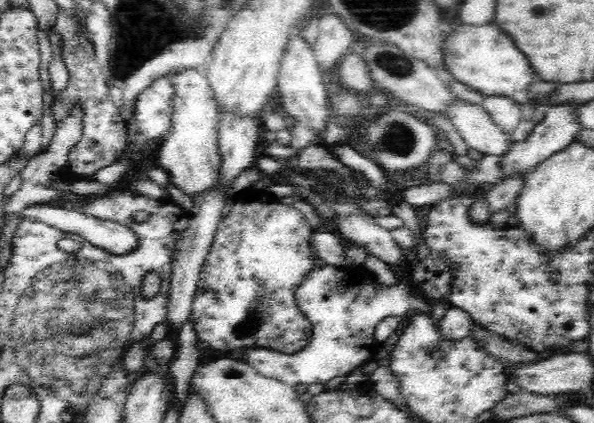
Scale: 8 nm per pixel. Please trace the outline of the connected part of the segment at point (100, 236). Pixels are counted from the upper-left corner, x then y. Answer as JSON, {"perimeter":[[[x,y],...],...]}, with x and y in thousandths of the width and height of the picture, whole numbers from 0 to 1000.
{"perimeter":[[[52,485],[52,489],[42,489],[35,499],[35,513],[39,518],[59,518],[59,522],[69,522],[69,527],[79,527],[79,532],[89,532],[89,537],[109,546],[109,551],[120,551],[120,556],[130,551],[130,556],[143,560],[153,579],[160,579],[167,589],[177,589],[187,603],[214,603],[221,593],[231,593],[231,584],[237,574],[234,570],[234,556],[224,541],[217,541],[217,537],[197,527],[197,522],[173,522],[167,513],[143,508],[140,499],[109,494],[106,485]]]}

